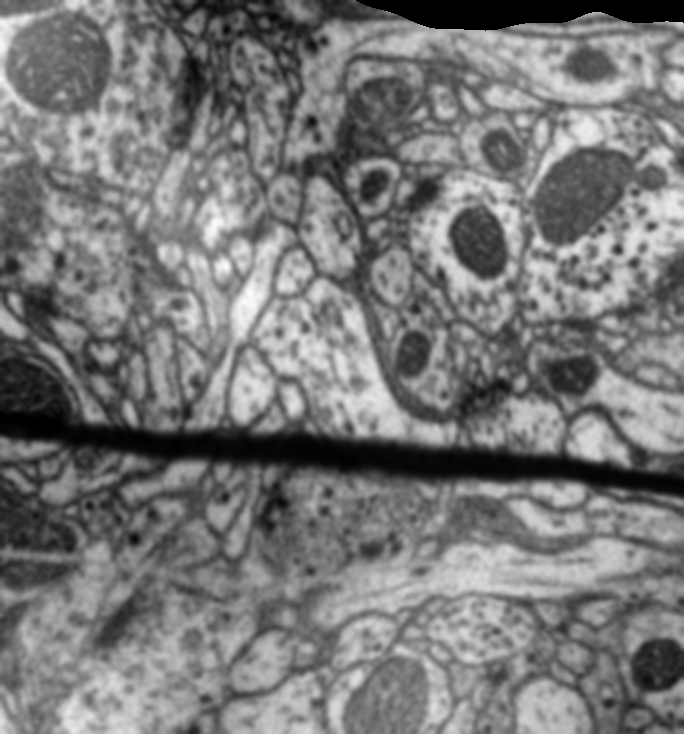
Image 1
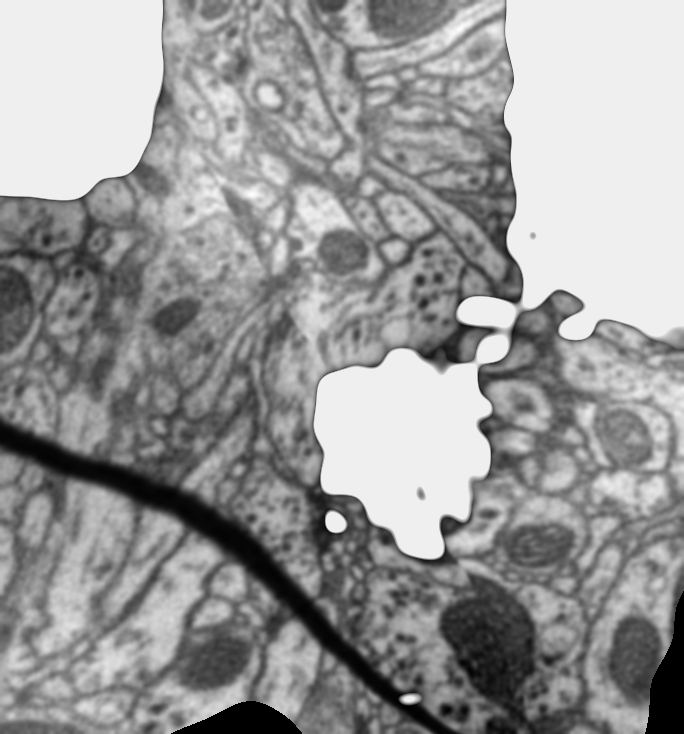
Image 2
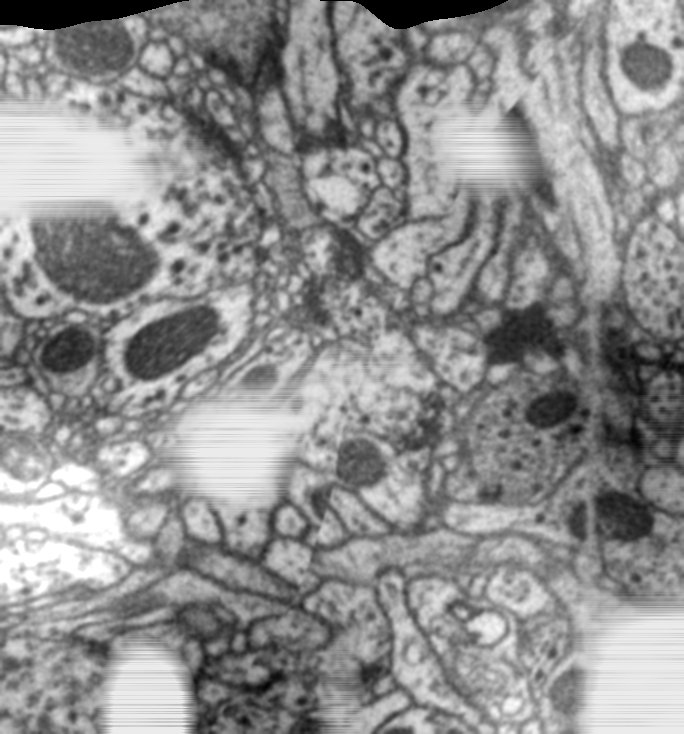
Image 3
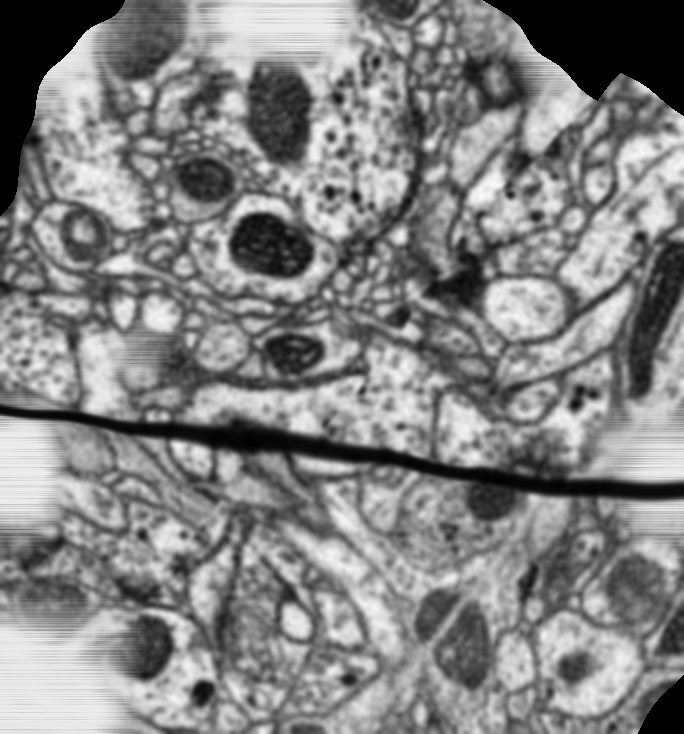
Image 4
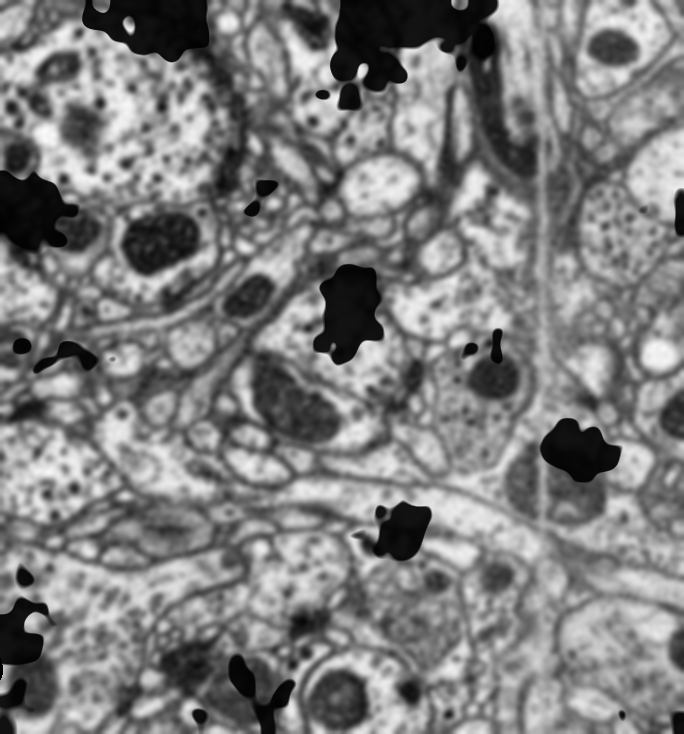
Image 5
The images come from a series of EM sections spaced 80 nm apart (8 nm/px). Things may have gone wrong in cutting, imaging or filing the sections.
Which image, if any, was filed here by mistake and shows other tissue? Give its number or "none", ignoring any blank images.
none

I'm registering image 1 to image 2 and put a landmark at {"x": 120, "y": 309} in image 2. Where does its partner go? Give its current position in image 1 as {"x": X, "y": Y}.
{"x": 368, "y": 592}

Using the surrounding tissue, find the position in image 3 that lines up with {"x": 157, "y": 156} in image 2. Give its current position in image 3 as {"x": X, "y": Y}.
{"x": 623, "y": 540}

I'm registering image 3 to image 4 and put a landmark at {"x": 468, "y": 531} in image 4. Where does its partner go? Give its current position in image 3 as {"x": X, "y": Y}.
{"x": 546, "y": 448}

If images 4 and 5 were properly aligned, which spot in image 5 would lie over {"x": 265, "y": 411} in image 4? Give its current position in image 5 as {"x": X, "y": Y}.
{"x": 264, "y": 354}

